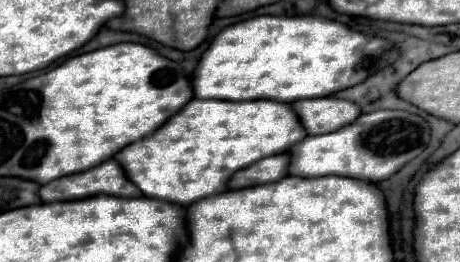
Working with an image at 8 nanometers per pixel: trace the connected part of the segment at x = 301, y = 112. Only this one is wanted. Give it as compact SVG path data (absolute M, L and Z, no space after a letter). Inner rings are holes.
M311 98L297 100L291 104L297 110L297 118L307 134L325 134L329 130L339 130L341 126L353 122L357 118L359 108L349 100L339 98Z

